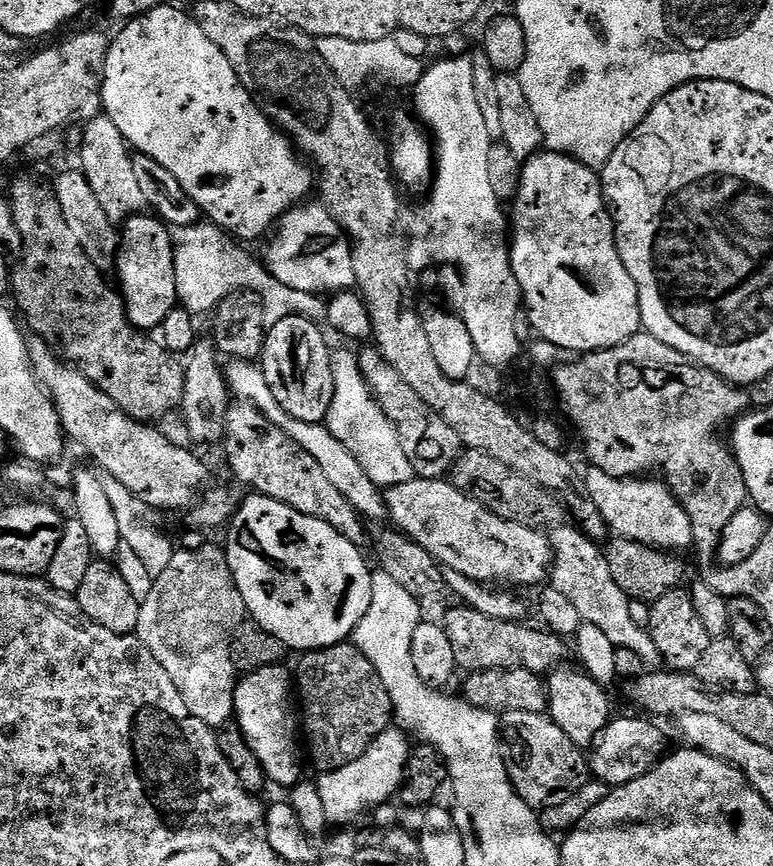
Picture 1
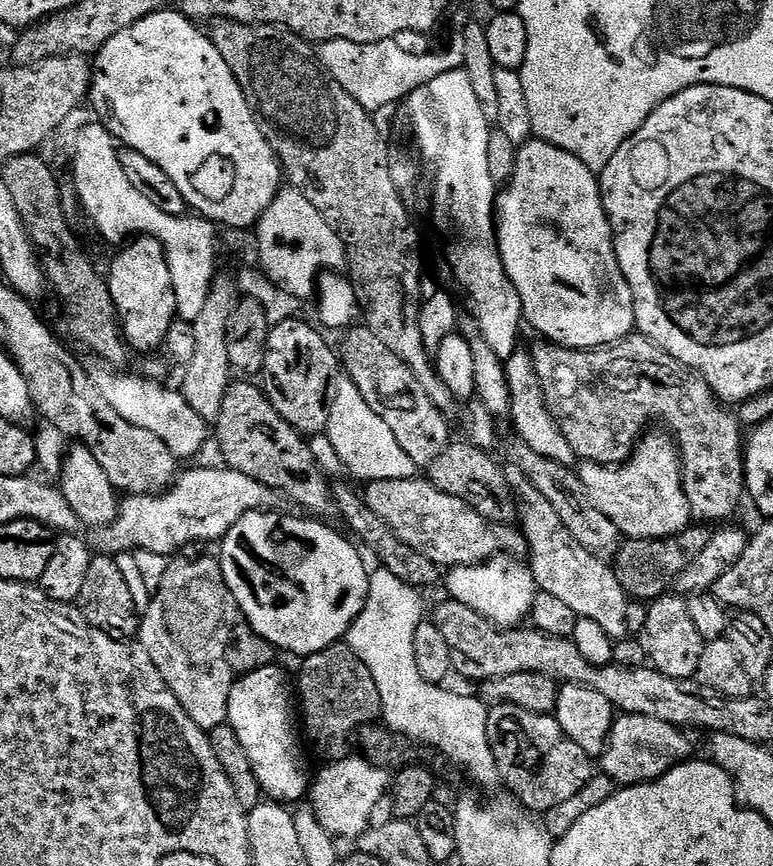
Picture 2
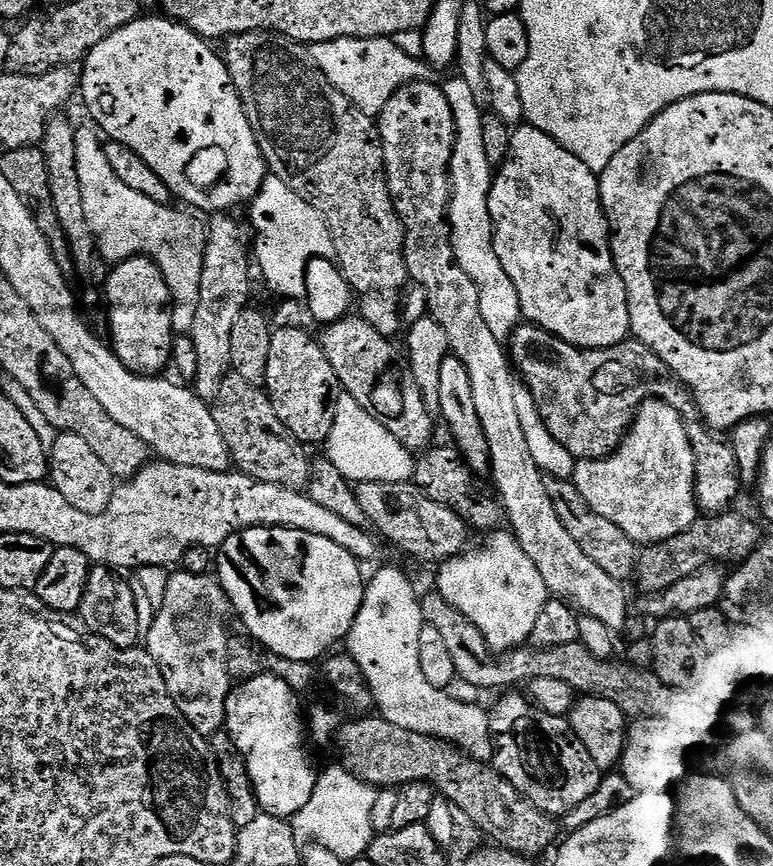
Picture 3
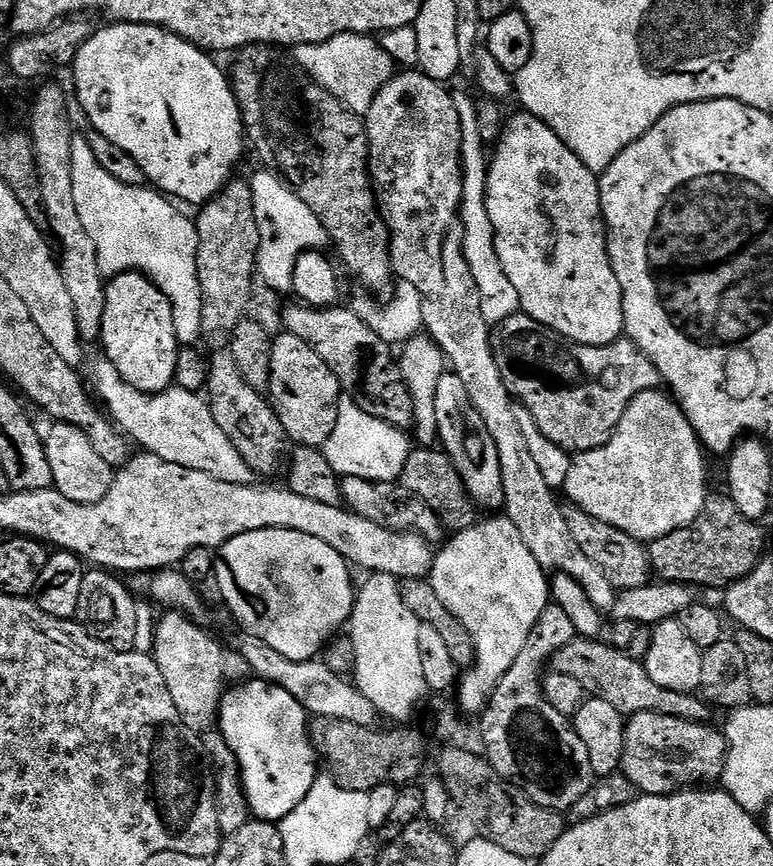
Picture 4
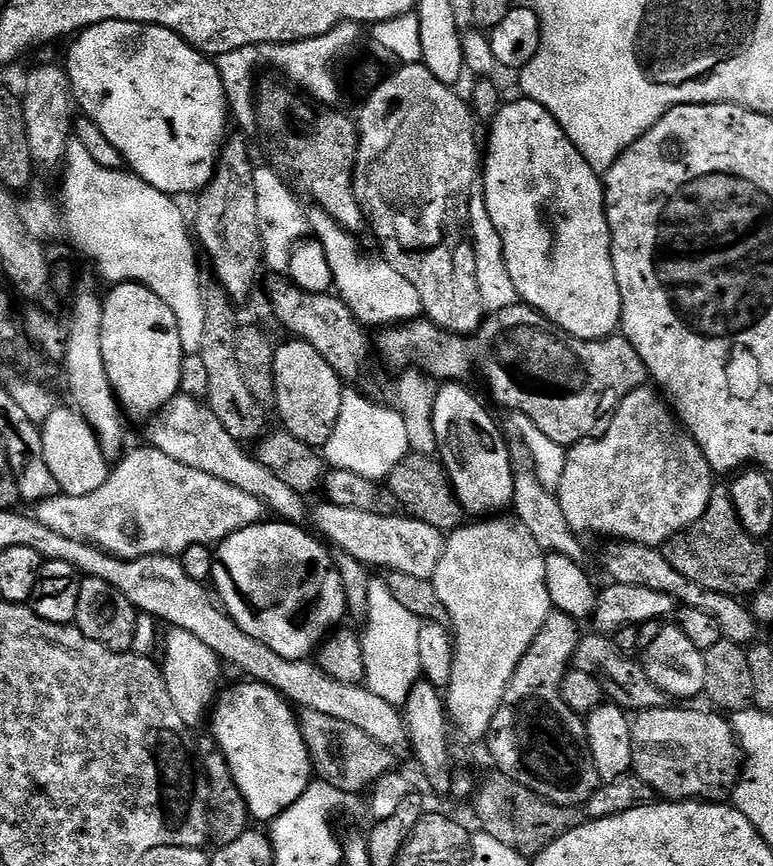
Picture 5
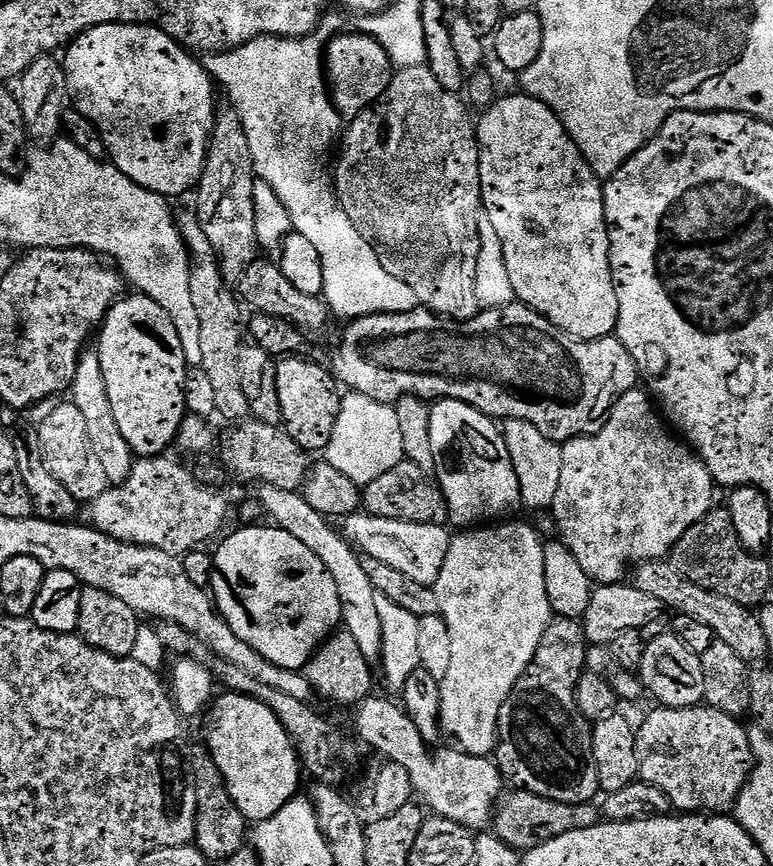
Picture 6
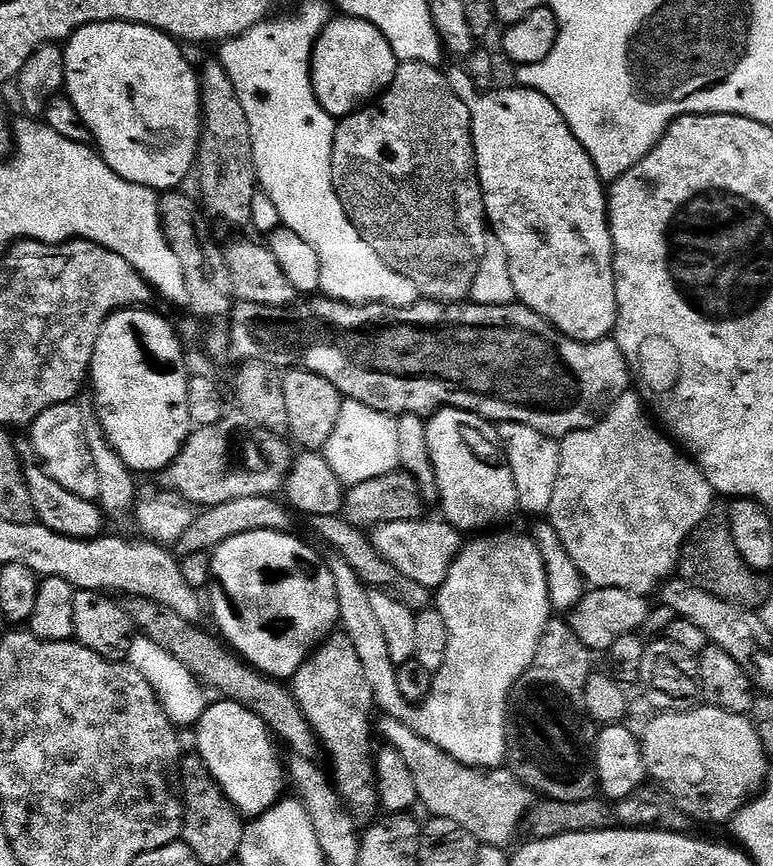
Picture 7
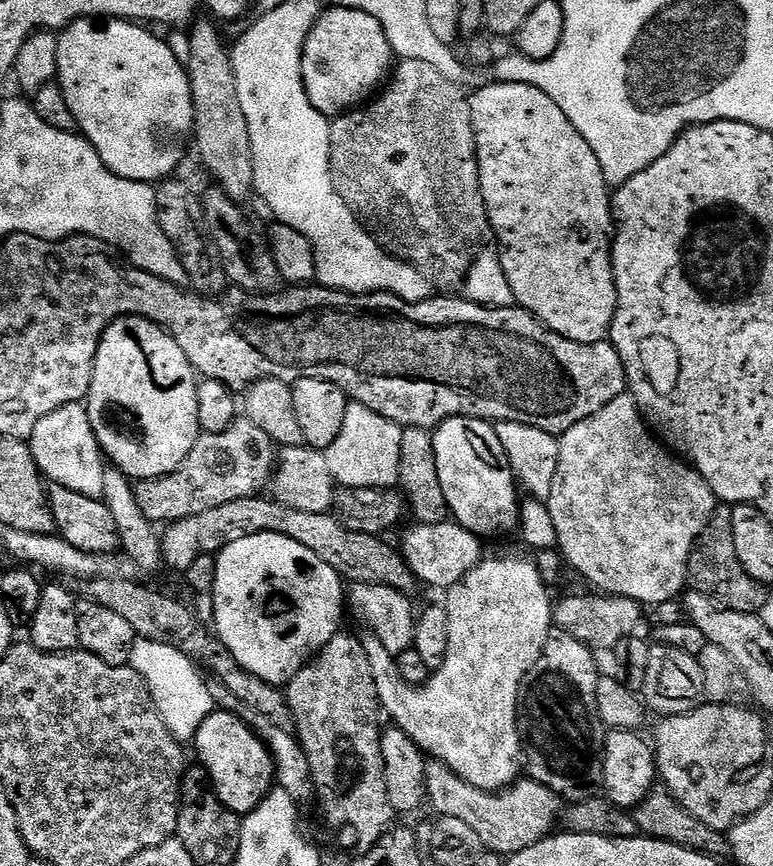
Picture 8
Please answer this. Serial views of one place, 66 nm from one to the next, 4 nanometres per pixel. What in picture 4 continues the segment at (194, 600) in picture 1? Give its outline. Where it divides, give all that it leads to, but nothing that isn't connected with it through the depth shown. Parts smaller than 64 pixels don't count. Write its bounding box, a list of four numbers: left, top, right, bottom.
[151,610,226,734]

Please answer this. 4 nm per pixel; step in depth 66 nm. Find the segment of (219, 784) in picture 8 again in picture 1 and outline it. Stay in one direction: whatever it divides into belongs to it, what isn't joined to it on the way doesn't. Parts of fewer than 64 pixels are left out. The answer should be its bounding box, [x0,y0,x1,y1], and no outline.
[234,663,302,790]

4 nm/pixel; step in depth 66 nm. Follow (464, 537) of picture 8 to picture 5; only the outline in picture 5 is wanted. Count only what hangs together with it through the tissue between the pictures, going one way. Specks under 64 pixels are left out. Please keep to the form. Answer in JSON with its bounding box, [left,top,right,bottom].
[312,502,445,580]

